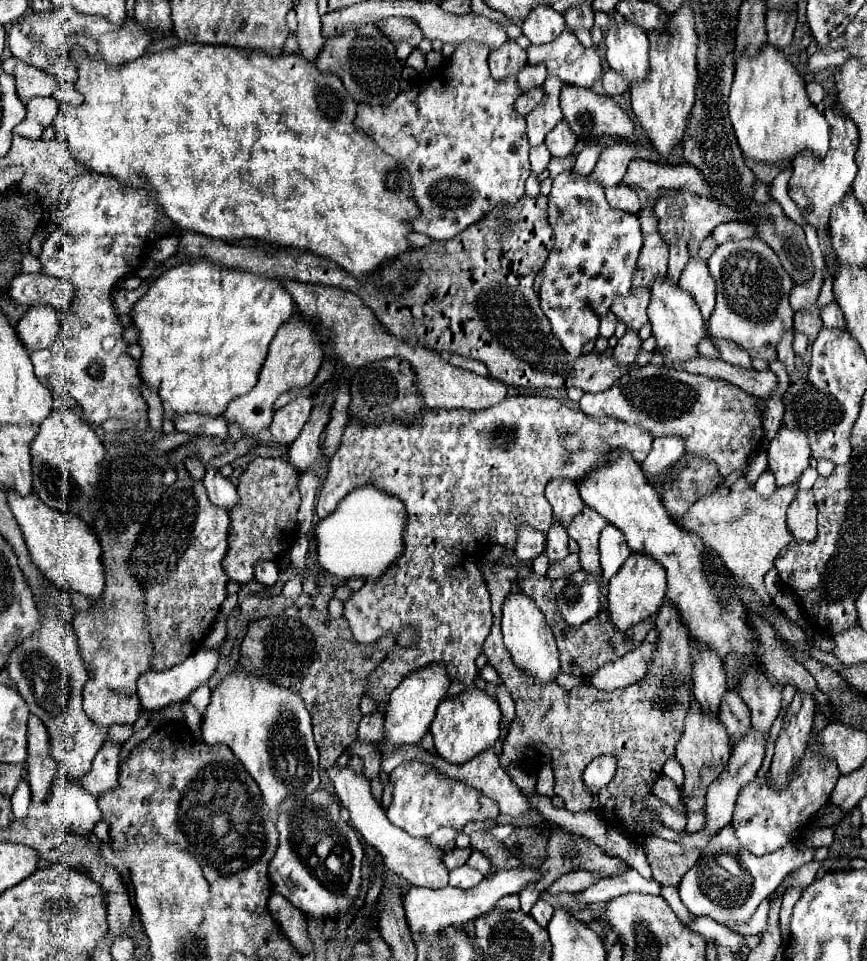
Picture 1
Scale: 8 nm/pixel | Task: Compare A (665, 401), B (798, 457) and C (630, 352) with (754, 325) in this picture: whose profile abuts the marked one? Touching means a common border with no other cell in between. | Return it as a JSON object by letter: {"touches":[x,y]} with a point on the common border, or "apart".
{"A":"apart","B":"apart","C":"apart"}

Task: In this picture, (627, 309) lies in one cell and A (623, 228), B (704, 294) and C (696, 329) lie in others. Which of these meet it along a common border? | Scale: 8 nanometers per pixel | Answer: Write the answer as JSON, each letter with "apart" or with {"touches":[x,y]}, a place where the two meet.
{"A":{"touches":[618,295]},"B":"apart","C":{"touches":[648,306]}}

